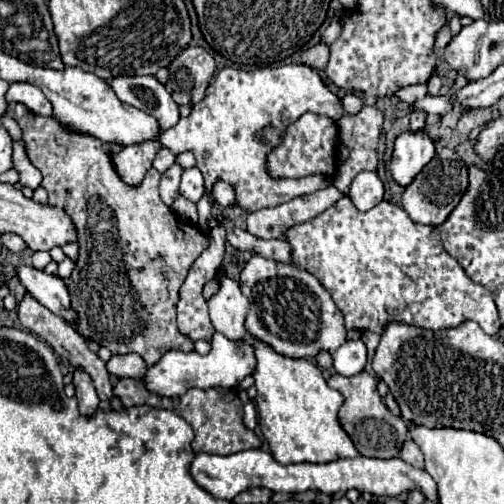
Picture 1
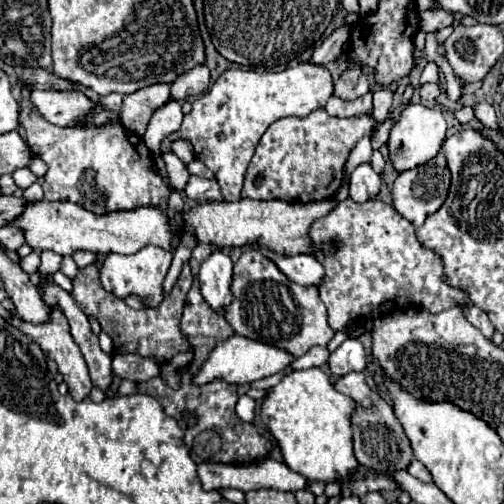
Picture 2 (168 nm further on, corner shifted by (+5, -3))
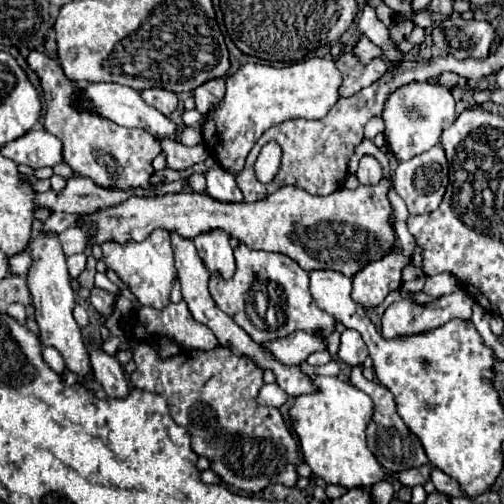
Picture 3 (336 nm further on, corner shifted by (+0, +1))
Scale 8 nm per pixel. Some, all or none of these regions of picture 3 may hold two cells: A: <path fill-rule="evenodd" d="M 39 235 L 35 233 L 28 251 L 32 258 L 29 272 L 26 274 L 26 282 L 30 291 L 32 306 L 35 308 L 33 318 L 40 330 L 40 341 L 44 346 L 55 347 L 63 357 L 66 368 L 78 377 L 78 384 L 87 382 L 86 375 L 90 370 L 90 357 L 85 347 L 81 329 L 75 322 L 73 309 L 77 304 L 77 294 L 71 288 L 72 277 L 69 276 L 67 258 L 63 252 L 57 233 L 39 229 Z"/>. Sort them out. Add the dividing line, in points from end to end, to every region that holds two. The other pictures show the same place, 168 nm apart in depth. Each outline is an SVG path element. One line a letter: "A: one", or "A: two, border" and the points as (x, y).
A: one

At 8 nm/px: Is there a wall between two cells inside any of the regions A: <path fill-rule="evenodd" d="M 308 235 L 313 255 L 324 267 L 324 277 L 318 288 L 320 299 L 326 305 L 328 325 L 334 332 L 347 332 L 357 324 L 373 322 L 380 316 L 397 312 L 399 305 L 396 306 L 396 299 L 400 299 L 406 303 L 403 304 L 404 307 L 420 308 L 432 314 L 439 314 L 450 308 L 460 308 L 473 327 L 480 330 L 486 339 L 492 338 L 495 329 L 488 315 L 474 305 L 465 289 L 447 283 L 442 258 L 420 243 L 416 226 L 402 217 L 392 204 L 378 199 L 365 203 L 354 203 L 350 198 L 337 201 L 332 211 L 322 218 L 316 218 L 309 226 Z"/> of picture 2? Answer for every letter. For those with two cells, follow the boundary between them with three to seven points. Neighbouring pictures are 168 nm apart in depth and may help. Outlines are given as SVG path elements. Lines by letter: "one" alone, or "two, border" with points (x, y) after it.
A: one

